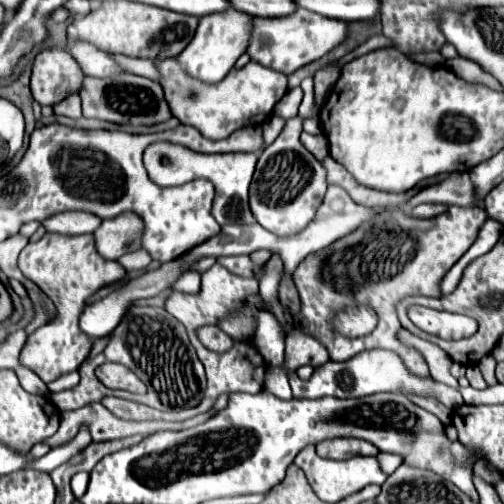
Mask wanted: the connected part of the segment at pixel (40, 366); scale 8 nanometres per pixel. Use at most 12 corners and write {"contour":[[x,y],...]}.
{"contour":[[46,232],[18,266],[54,300],[20,362],[48,384],[78,370],[92,342],[86,300],[106,286],[92,234]]}

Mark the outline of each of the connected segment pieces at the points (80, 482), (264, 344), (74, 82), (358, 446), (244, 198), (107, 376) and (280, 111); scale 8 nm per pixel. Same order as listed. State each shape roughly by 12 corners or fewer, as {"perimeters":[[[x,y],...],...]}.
{"perimeters":[[[79,472],[70,486],[76,498],[86,492],[89,473]],[[268,310],[258,312],[256,346],[272,366],[284,362],[285,334]],[[42,50],[32,96],[54,108],[80,94],[84,72],[64,50]],[[356,438],[324,440],[316,446],[320,458],[348,460],[378,456],[376,446]],[[168,142],[144,152],[162,188],[216,188],[220,226],[256,222],[248,206],[256,154],[198,154]],[[102,364],[96,376],[108,388],[144,394],[144,382],[122,364]],[[300,86],[284,94],[274,114],[290,120],[298,116],[302,102]]]}

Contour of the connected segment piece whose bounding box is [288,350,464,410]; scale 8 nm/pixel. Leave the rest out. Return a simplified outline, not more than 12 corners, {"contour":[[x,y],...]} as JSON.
{"contour":[[390,350],[326,362],[294,398],[364,398],[406,390],[456,410],[452,388],[408,374]]}

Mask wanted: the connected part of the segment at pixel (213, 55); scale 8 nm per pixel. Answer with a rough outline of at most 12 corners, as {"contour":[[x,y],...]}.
{"contour":[[202,16],[176,62],[216,84],[246,52],[252,18]]}

